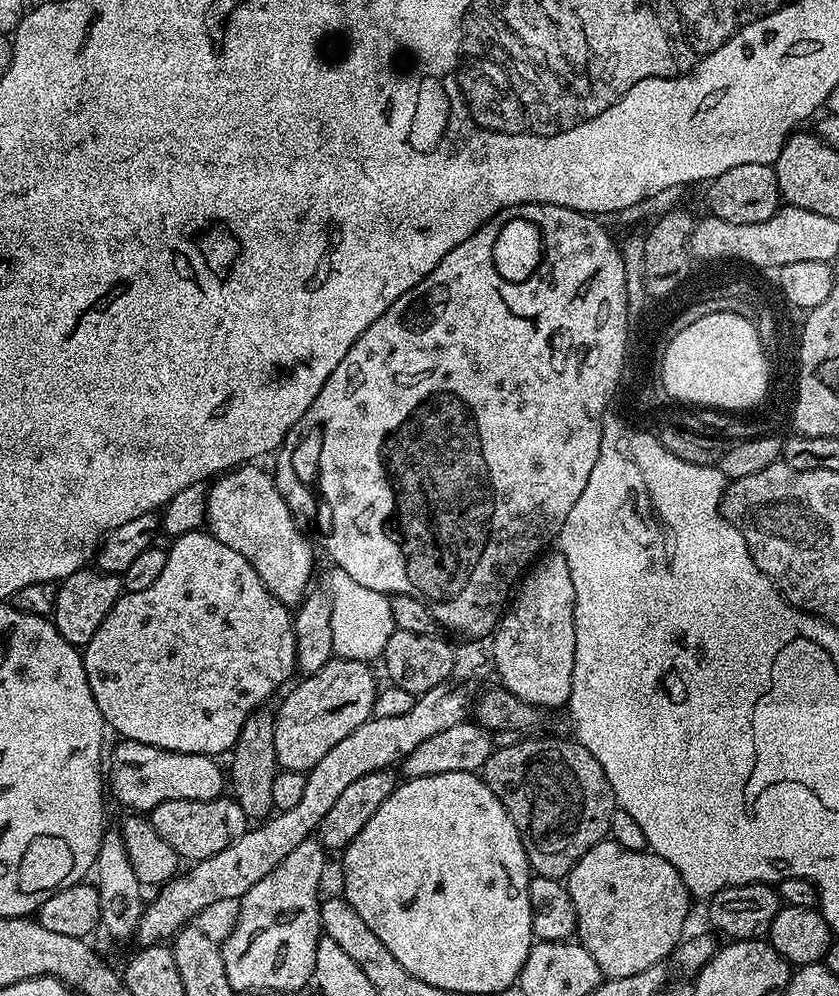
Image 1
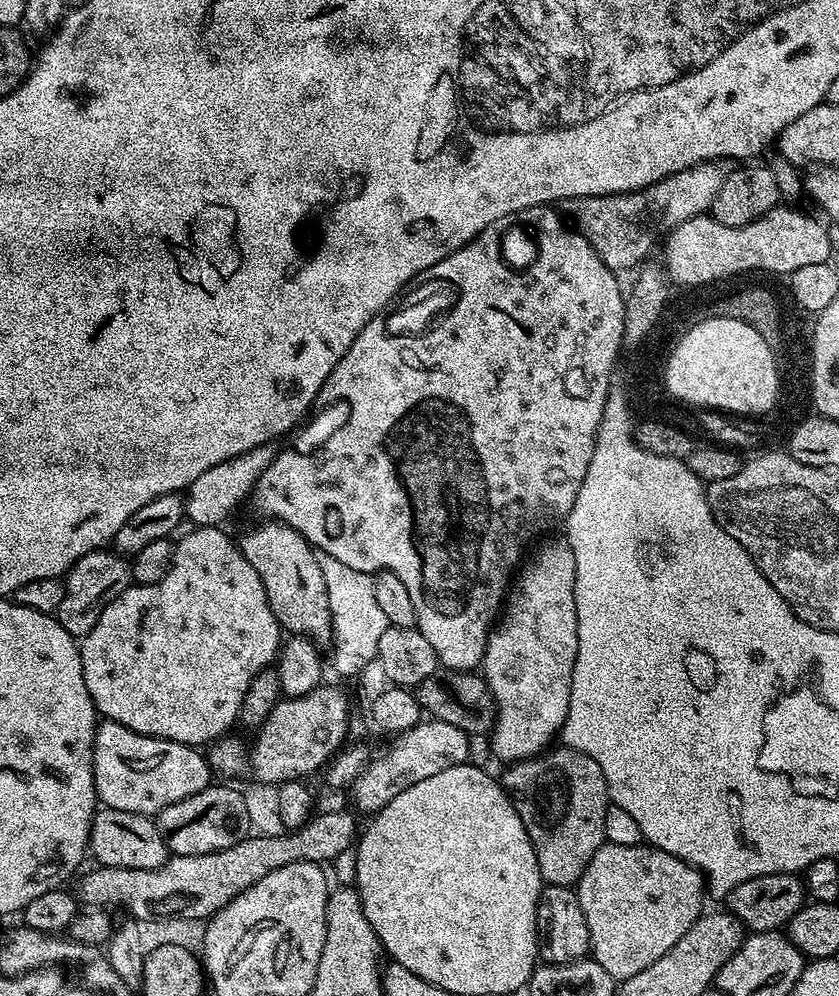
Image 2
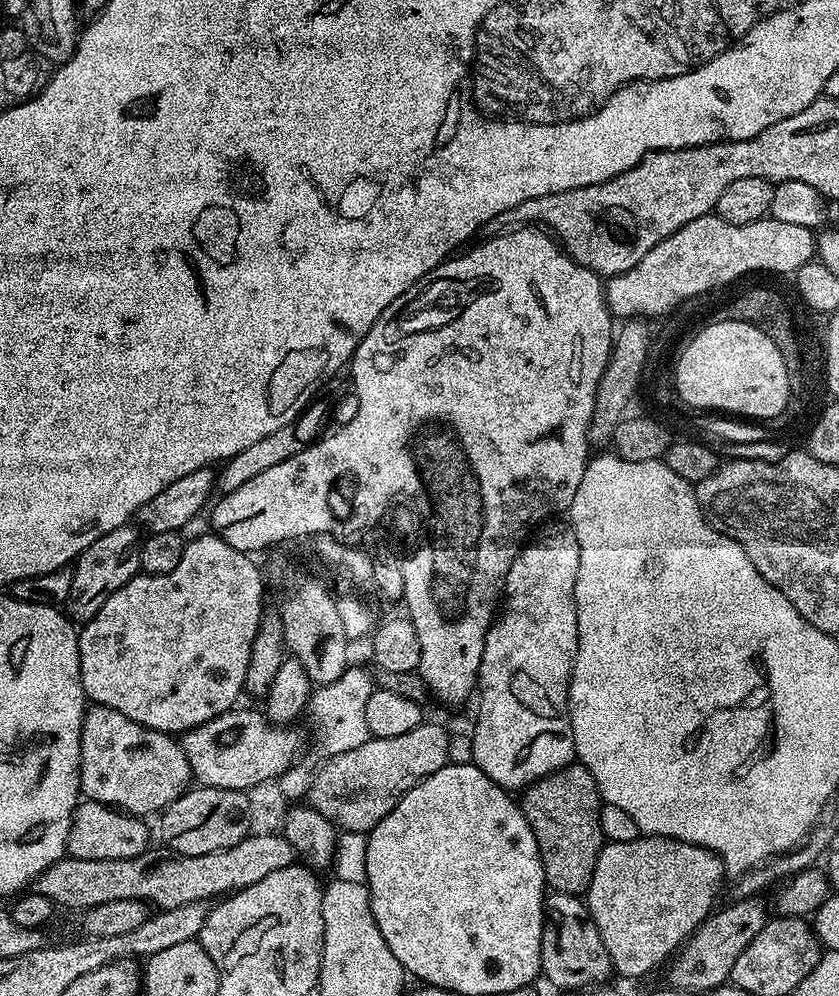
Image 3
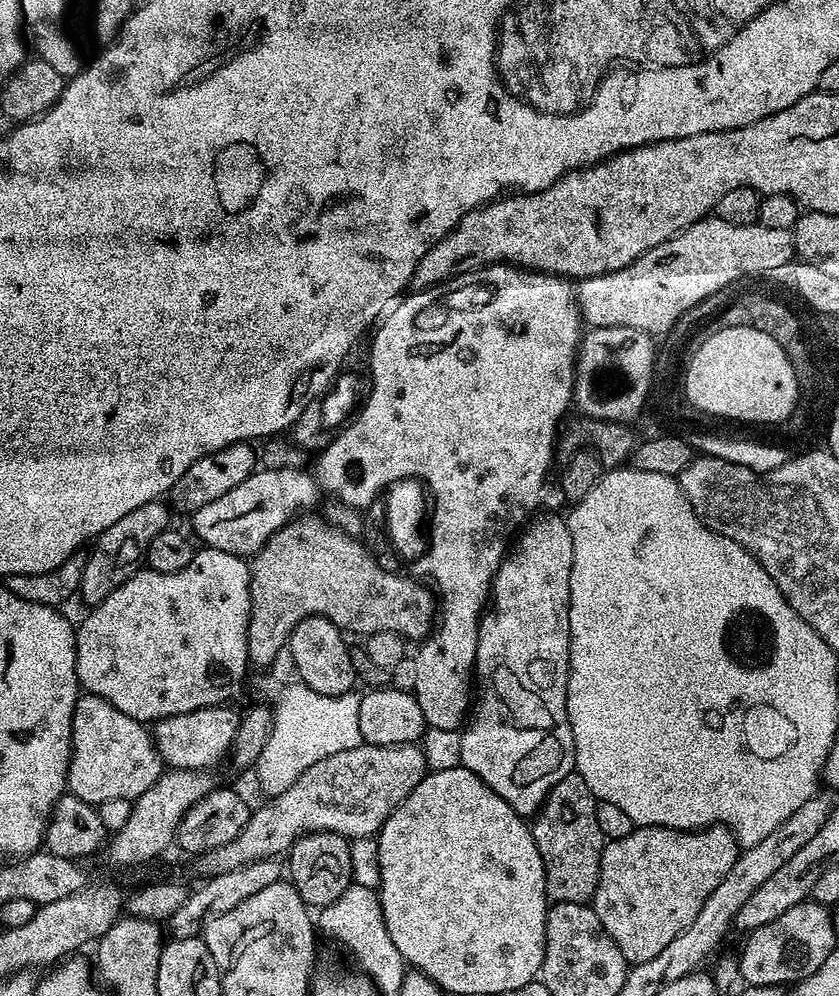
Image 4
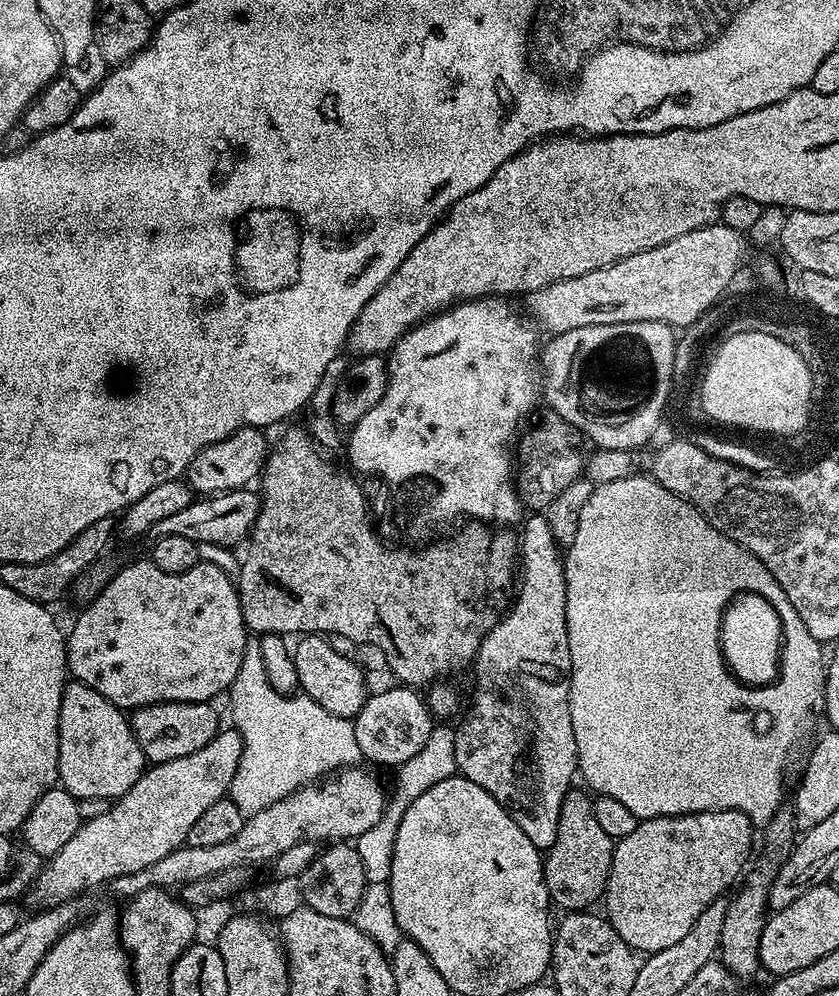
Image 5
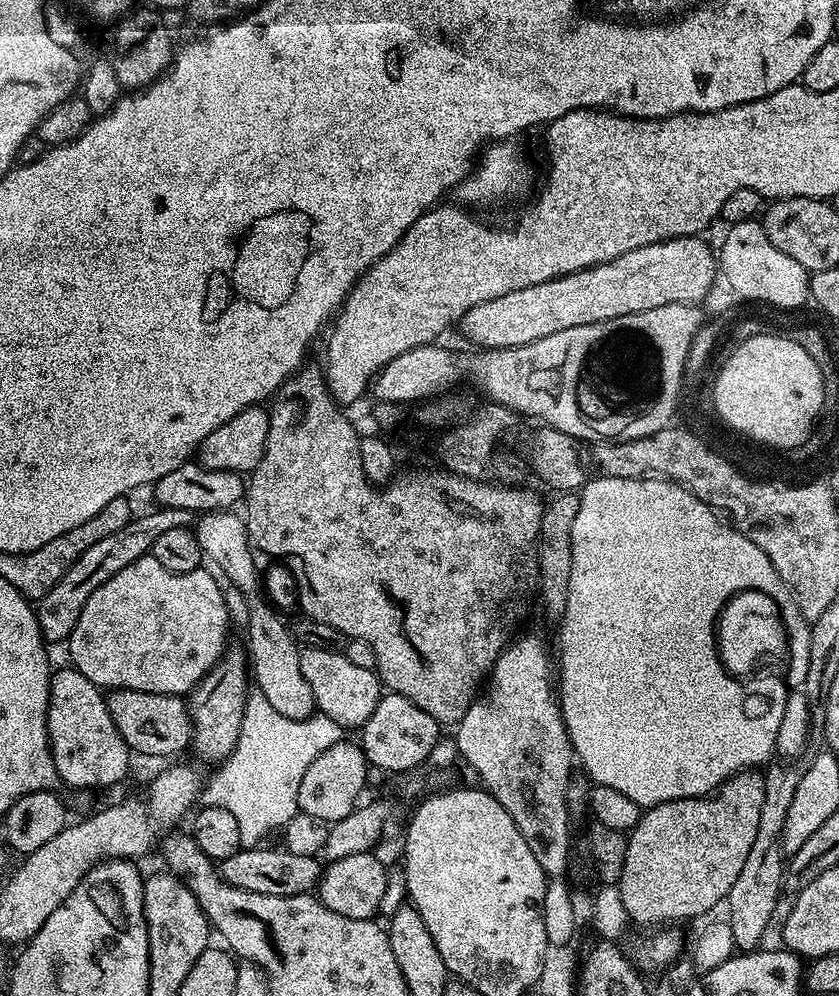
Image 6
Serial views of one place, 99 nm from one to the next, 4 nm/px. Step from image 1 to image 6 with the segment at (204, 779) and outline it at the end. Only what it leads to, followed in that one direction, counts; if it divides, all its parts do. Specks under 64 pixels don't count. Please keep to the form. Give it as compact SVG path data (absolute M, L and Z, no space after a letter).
M71 666L57 667L52 673L48 699L48 747L52 749L54 766L61 781L72 788L108 788L128 772L130 749L122 734L118 734L118 726L114 726L110 718L105 693L94 682L90 682L90 678Z

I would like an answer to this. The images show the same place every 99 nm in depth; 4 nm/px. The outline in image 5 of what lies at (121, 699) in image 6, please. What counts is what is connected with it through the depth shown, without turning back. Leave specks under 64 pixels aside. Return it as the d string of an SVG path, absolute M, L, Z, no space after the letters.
M162 702L135 709L131 713L130 723L145 761L149 765L161 764L174 758L186 758L186 754L194 754L194 750L202 750L202 746L215 738L222 728L222 723L220 724L212 707L208 702Z

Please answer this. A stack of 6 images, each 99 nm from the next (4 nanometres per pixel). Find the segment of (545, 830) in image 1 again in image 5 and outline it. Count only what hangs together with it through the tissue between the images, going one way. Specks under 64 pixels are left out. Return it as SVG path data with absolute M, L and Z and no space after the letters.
M571 790L565 794L558 816L557 840L543 857L549 901L560 910L570 912L591 909L595 905L592 903L603 897L612 865L614 841L598 826L592 809L593 797L584 792Z

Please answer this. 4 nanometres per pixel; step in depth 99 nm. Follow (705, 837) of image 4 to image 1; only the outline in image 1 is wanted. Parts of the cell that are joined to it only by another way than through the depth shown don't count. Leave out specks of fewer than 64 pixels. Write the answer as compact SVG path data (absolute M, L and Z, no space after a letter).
M610 838L599 840L594 846L590 846L590 850L586 850L586 854L582 854L582 858L578 858L575 866L568 871L566 887L570 898L574 902L574 914L576 915L575 935L578 937L578 942L588 951L590 958L594 958L594 962L598 962L598 970L601 977L610 980L626 978L629 974L639 974L642 970L646 970L655 964L664 964L671 957L672 953L676 951L676 945L680 943L685 935L684 927L688 924L688 907L694 904L686 882L682 882L682 874L678 874L678 870L674 870L674 866L670 866L670 862L666 862L666 858L662 858L658 854L647 850L642 852L626 850L622 846L618 846Z

